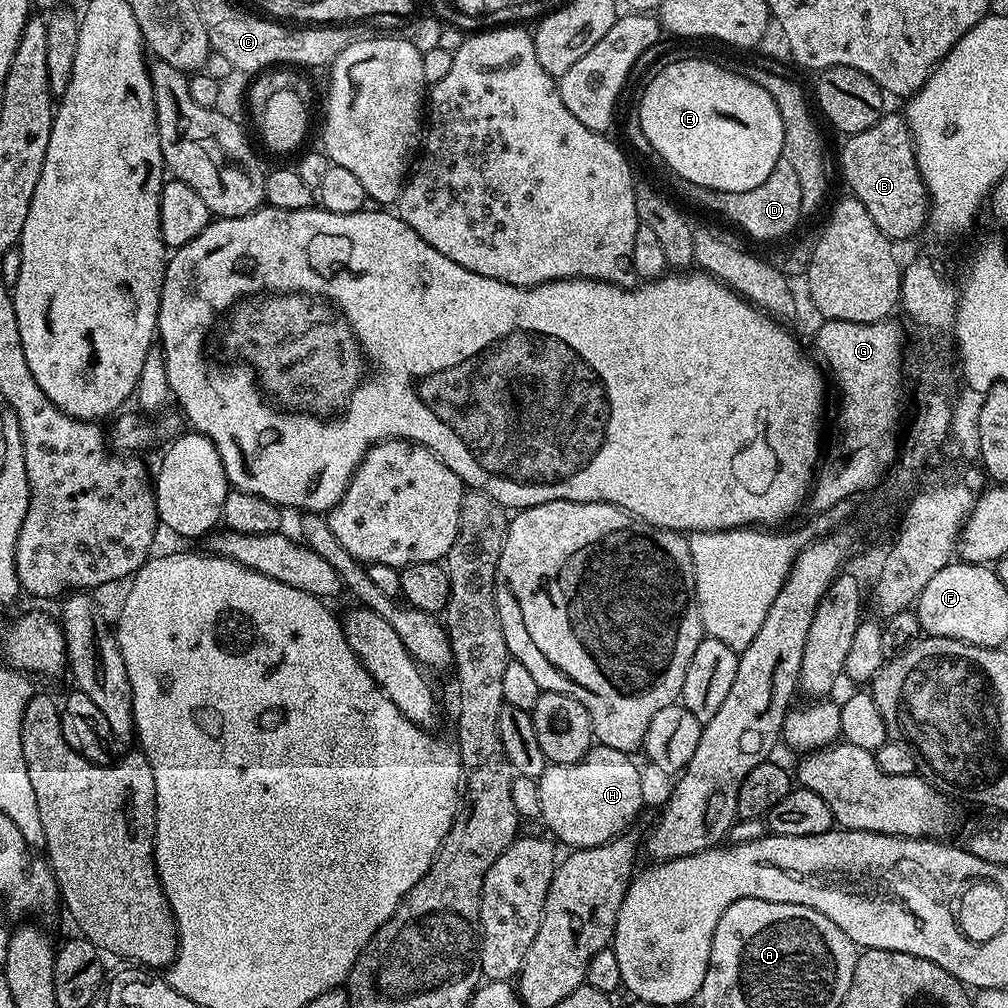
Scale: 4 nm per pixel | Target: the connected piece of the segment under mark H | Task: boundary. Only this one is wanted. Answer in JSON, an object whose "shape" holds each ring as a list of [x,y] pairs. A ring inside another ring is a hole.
{"shape":[[[597,743],[578,762],[549,764],[538,778],[538,799],[542,801],[539,819],[544,820],[545,826],[549,828],[547,831],[561,845],[569,844],[567,847],[572,850],[602,846],[615,836],[625,835],[631,829],[628,827],[639,814],[640,803],[644,800],[644,784],[640,781],[640,772],[632,760],[635,759],[629,753],[610,750],[605,744]]]}

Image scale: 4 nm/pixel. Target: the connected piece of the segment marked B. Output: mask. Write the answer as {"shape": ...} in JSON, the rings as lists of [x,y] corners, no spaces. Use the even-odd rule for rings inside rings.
{"shape":[[[892,110],[885,111],[884,115],[878,118],[878,122],[874,122],[874,126],[851,133],[845,140],[848,141],[840,148],[840,172],[848,183],[847,191],[855,196],[858,202],[862,202],[862,206],[866,206],[870,218],[874,218],[874,226],[878,226],[878,230],[882,230],[882,234],[886,234],[889,240],[899,242],[910,239],[924,223],[929,223],[930,197],[918,168],[916,147],[907,119],[901,113],[899,116]]]}

